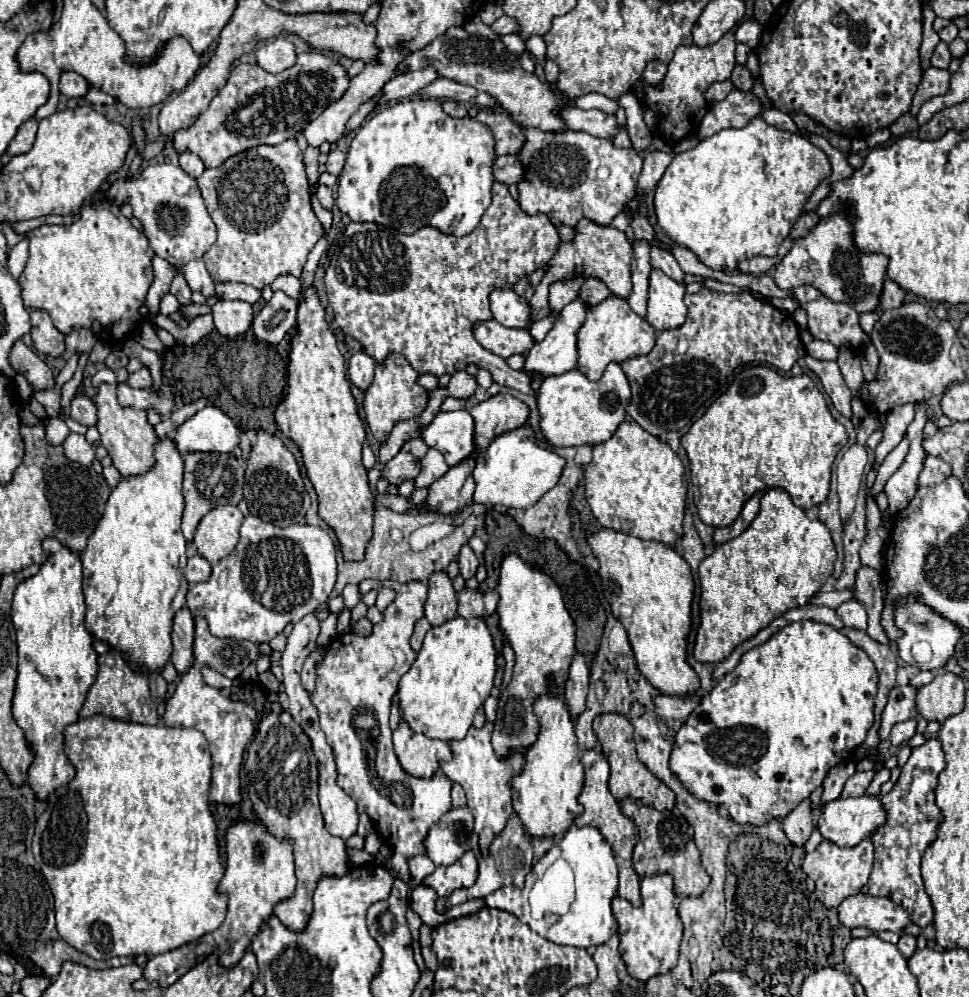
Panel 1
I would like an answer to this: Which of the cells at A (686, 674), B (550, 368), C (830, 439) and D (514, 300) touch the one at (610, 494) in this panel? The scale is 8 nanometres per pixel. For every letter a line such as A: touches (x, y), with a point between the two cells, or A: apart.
A: touches (638, 536)
B: apart
C: touches (688, 488)
D: apart

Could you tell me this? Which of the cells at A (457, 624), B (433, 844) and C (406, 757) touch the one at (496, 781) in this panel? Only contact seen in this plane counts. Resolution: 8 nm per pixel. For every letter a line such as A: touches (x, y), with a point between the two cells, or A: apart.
A: touches (462, 737)
B: touches (473, 826)
C: touches (449, 760)

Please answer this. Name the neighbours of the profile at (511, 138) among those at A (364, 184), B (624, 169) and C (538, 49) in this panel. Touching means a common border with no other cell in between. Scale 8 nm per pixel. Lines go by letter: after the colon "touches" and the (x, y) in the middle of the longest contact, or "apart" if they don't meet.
A: touches (490, 132)
B: touches (524, 140)
C: apart

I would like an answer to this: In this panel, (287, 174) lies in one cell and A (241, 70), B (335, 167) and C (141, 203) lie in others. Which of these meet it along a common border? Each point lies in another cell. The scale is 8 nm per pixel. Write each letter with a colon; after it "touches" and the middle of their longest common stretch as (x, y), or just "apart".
A: touches (251, 148)
B: apart
C: touches (209, 215)

